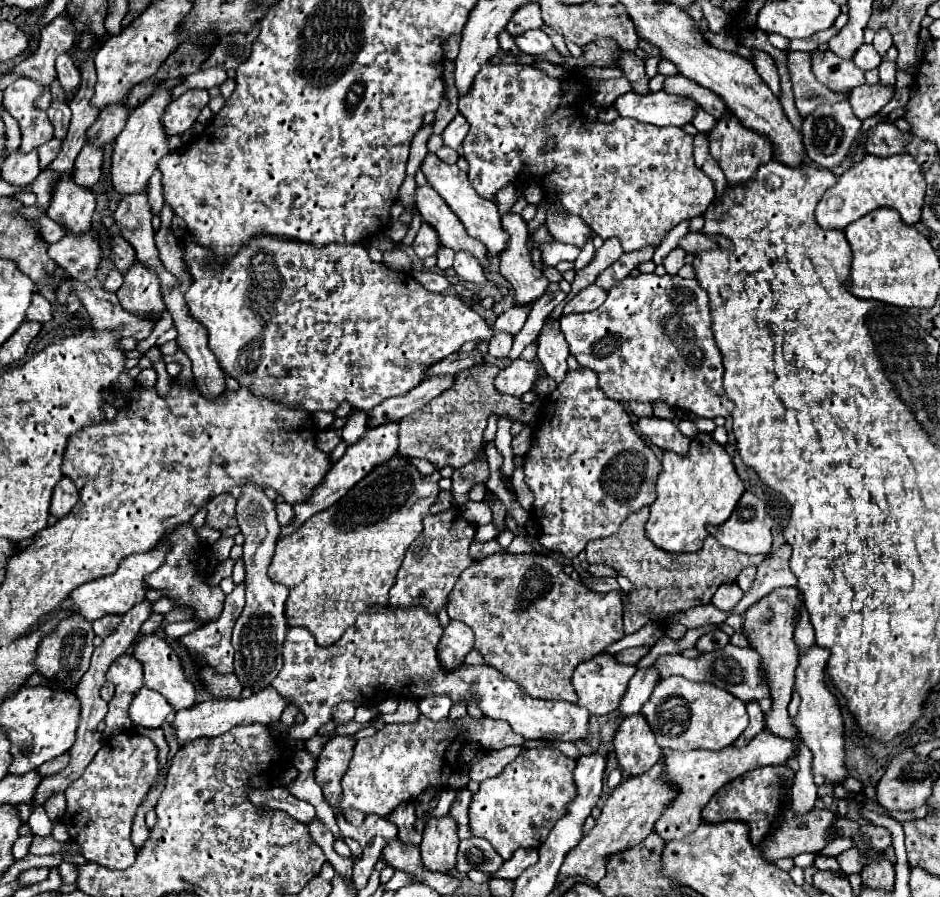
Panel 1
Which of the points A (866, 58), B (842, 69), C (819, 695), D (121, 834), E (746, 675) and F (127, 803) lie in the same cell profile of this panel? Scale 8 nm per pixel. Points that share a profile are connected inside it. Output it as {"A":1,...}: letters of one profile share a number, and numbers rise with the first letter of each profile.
{"A":1,"B":2,"C":3,"D":4,"E":5,"F":4}

